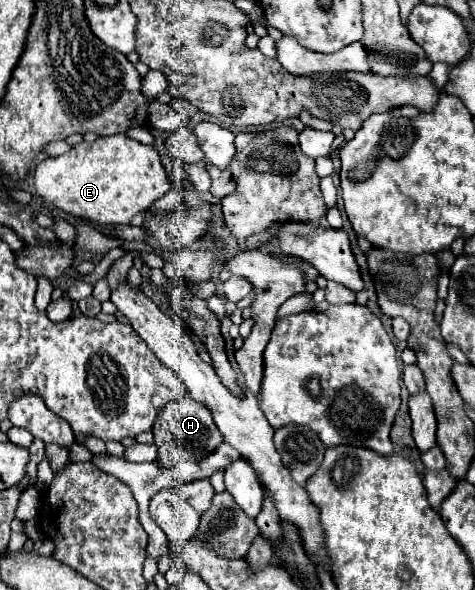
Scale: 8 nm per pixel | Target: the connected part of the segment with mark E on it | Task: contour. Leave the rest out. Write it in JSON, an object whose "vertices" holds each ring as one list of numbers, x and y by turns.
{"vertices":[[125,134,81,142,63,156,45,158,35,168,37,196,61,212,101,226,129,224,135,214,149,210,153,202,169,190,171,182,161,166,157,150,135,142]]}

